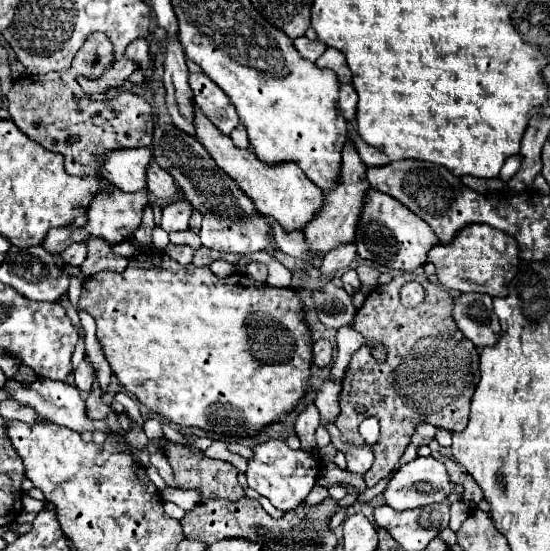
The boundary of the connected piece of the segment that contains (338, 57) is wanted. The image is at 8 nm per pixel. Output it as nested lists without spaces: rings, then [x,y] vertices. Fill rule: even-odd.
[[[328,47],[328,49],[322,53],[322,57],[316,61],[316,65],[322,67],[322,69],[326,67],[326,69],[336,71],[340,83],[350,83],[350,81],[352,81],[352,73],[350,73],[350,69],[348,69],[348,65],[346,65],[346,59],[344,59],[344,55],[342,55],[338,49],[330,49],[330,47]]]

